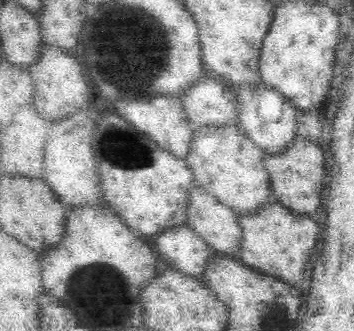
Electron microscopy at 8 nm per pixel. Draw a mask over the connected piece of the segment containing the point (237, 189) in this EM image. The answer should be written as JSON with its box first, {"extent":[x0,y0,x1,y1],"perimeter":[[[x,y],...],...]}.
{"extent":[184,125,271,214],"perimeter":[[[211,125],[202,127],[193,134],[184,161],[193,174],[194,184],[203,188],[208,194],[215,196],[219,202],[229,206],[237,214],[256,210],[263,203],[271,199],[269,178],[264,165],[267,152],[254,139],[245,134],[238,125]]]}

